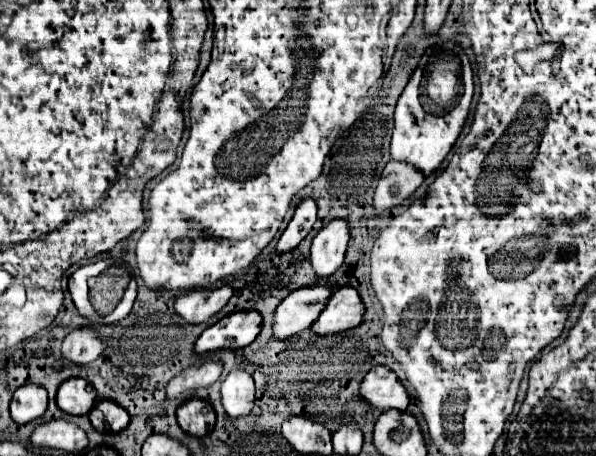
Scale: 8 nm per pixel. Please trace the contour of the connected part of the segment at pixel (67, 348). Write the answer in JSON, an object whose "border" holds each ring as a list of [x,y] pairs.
{"border":[[[77,329],[69,333],[61,345],[63,359],[77,363],[77,365],[87,365],[95,361],[101,355],[101,351],[103,351],[103,343],[99,335],[87,329]]]}

